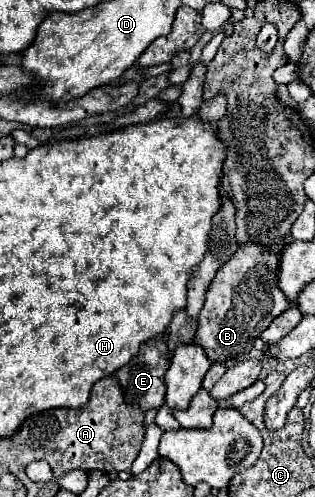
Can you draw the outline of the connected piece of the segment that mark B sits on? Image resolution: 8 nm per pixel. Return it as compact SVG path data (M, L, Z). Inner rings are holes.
M246 244L216 272L204 308L198 316L198 330L194 344L202 346L208 360L228 362L242 360L254 348L254 340L270 326L270 322L290 308L286 296L278 288L278 254L282 248L264 250L258 244Z

